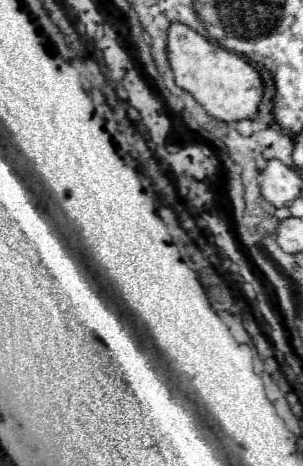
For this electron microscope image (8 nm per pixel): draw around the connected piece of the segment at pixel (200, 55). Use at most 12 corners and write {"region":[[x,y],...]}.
{"region":[[184,23],[168,27],[176,85],[210,117],[250,119],[260,75]]}

